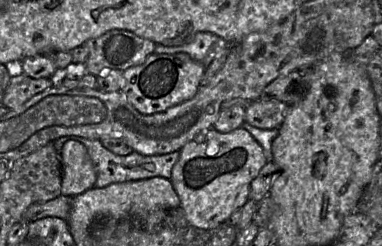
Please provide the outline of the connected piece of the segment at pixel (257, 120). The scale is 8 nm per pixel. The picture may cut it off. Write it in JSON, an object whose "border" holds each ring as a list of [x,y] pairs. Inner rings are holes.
{"border":[[[257,101],[245,106],[245,122],[259,129],[278,129],[287,114],[287,106],[279,101]]]}

